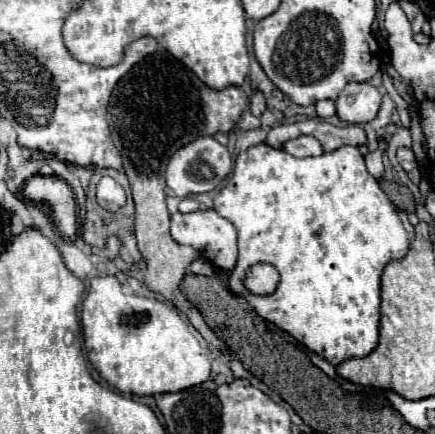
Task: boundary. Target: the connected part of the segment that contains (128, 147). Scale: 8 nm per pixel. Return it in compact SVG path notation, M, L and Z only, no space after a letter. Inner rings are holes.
M155 52L149 58L141 60L139 64L135 64L115 86L113 94L111 94L111 102L107 108L107 122L111 128L111 136L113 142L117 146L117 150L123 156L123 168L125 174L129 178L131 184L131 192L133 192L133 200L135 200L135 236L137 236L137 244L139 244L139 252L143 254L145 262L147 262L147 272L145 272L145 284L149 290L165 296L169 302L175 304L175 308L179 312L183 312L191 324L197 328L197 332L211 344L217 346L219 350L225 350L225 344L213 334L213 330L205 324L203 316L197 312L197 308L185 300L185 296L179 290L179 282L185 276L189 264L199 258L197 250L193 250L191 246L181 246L177 244L171 234L169 234L169 210L165 204L165 166L169 162L169 158L183 146L189 144L193 140L193 136L203 136L203 134L215 134L215 132L231 132L235 128L235 124L239 122L243 110L249 104L249 96L237 88L237 86L229 86L225 90L209 90L205 84L201 84L179 60L175 60L169 52ZM195 124L199 124L199 132L195 134L193 128Z

